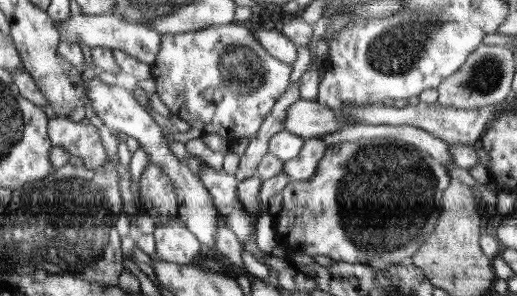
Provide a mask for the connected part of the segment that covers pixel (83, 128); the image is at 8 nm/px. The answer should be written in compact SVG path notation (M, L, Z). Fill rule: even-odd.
M49 117L49 138L54 146L69 151L71 157L83 159L86 169L100 169L108 161L98 128L92 124L70 121L64 117Z

